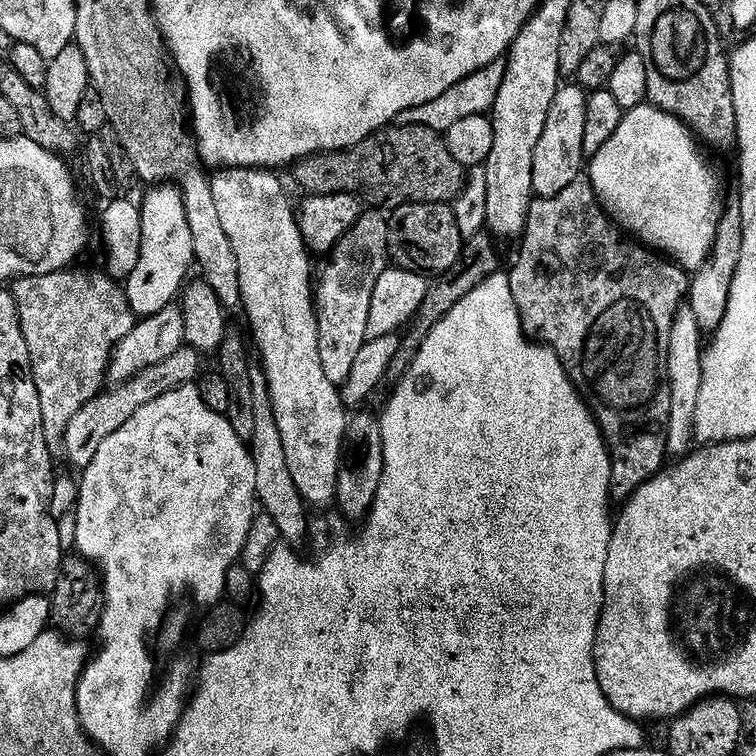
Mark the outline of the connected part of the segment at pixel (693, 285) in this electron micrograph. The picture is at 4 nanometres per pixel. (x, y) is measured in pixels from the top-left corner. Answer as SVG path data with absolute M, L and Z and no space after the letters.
M732 194L727 197L724 213L718 222L718 234L714 238L714 246L704 265L697 272L691 273L688 286L686 306L694 310L694 318L698 318L698 326L704 334L715 334L722 326L722 318L726 318L726 306L730 302L730 286L734 282L738 262L742 262L742 206L739 195Z

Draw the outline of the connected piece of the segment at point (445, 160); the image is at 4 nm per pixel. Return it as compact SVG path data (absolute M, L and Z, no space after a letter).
M389 126L387 128L381 128L380 131L374 133L370 138L366 138L362 142L358 142L349 148L344 148L341 152L319 152L316 156L307 156L304 160L298 160L294 165L294 171L296 171L296 184L302 191L304 191L304 194L307 194L308 196L350 194L372 210L393 210L401 207L403 204L410 203L436 203L451 205L457 198L460 197L466 183L466 170L457 161L457 159L454 158L454 154L450 154L447 139L445 139L441 133L430 130L426 126Z

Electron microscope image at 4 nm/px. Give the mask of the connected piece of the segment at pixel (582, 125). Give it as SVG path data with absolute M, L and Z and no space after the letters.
M568 82L561 87L554 98L554 106L550 106L550 118L546 118L546 126L542 130L542 138L538 141L538 150L534 150L534 186L533 193L543 198L562 194L574 178L582 174L586 157L582 150L582 137L586 131L586 112L589 93L575 83Z

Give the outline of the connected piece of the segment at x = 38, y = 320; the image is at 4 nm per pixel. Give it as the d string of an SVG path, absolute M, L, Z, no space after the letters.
M65 270L45 276L23 276L11 285L12 297L18 306L18 318L26 346L30 350L30 362L34 382L38 386L38 398L42 402L44 437L49 445L56 446L64 439L64 431L70 420L93 398L100 395L106 384L108 363L112 351L134 330L138 317L130 310L127 291L111 276L100 272L76 272Z

